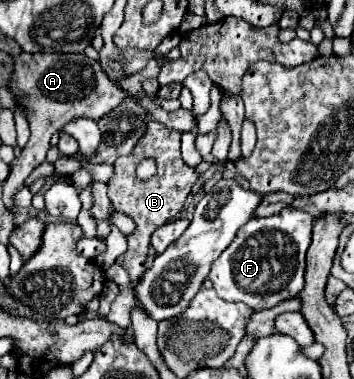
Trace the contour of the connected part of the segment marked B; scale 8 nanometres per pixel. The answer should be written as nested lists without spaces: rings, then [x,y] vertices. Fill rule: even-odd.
[[[149,120],[147,128],[145,128],[145,134],[139,138],[139,142],[131,150],[131,154],[123,156],[123,158],[119,158],[115,162],[115,174],[107,182],[107,186],[109,186],[109,200],[111,200],[113,208],[117,212],[127,214],[135,222],[135,230],[127,236],[129,250],[117,262],[117,264],[121,264],[121,266],[125,266],[129,270],[131,284],[125,290],[121,290],[121,294],[111,304],[111,312],[107,316],[107,322],[113,322],[113,324],[117,324],[121,328],[129,328],[131,326],[131,310],[135,308],[133,286],[135,286],[135,280],[139,280],[139,276],[147,270],[145,256],[147,256],[147,248],[149,248],[149,240],[151,240],[153,230],[179,216],[187,196],[191,194],[195,182],[199,180],[199,174],[183,162],[179,144],[181,144],[181,134],[179,132],[171,132],[169,128],[163,128],[163,124],[155,124],[153,120]],[[145,158],[153,158],[155,160],[157,172],[149,180],[143,182],[143,180],[137,178],[135,168]]]

